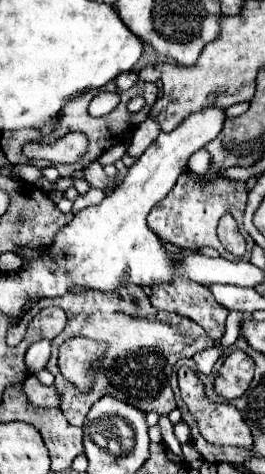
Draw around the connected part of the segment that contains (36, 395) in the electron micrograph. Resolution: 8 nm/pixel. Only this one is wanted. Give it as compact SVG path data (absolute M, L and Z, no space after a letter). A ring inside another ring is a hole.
M30 376L24 382L24 392L28 396L28 400L36 406L60 406L60 394L56 390L56 386L44 386L36 376Z

